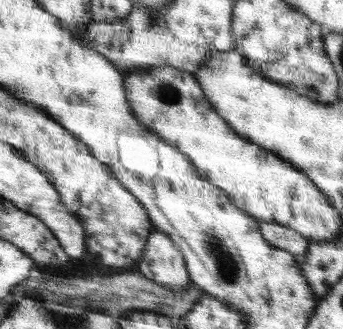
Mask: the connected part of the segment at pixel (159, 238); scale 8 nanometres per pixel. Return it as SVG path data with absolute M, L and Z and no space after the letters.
M155 226L151 229L145 252L139 259L138 270L146 278L153 279L173 292L187 290L192 281L181 249L169 235Z

